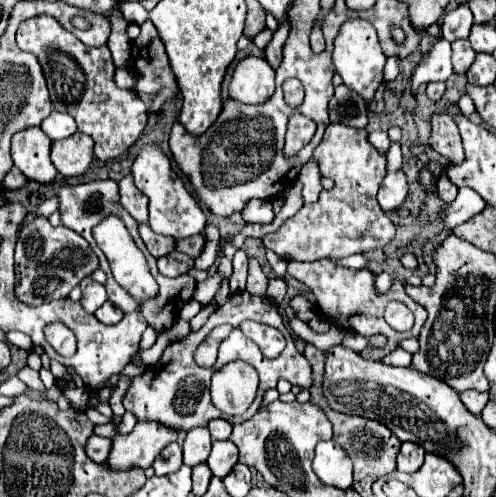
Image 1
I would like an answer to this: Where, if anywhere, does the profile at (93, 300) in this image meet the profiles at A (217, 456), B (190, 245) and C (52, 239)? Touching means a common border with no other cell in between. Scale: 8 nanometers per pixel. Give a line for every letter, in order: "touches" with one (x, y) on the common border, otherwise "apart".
A: apart
B: apart
C: touches (83, 278)

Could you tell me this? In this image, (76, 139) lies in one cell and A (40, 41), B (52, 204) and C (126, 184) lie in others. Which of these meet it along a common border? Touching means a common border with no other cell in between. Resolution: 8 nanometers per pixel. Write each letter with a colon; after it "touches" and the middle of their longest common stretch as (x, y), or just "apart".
A: touches (90, 138)
B: apart
C: apart

